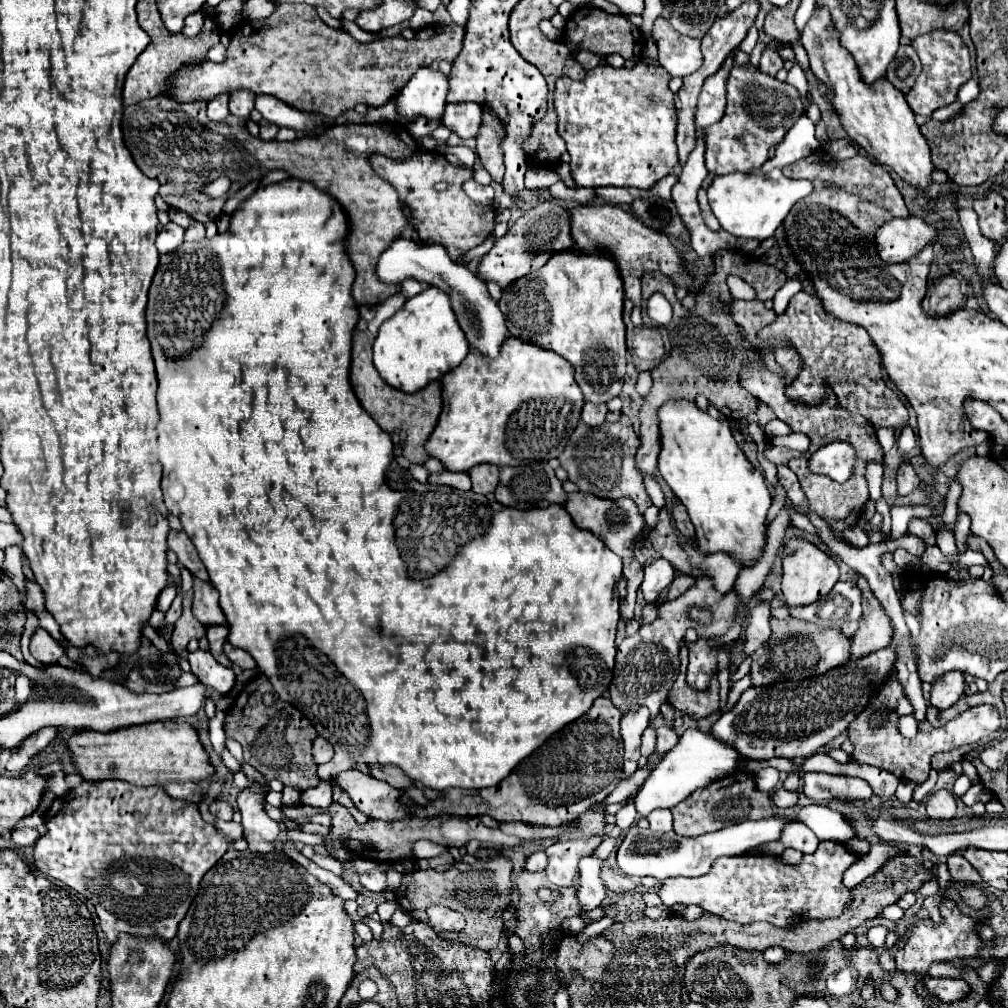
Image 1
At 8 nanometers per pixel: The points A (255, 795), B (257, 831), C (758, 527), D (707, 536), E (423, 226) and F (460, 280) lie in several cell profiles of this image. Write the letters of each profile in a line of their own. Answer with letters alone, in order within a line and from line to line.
A B
C D
E
F

